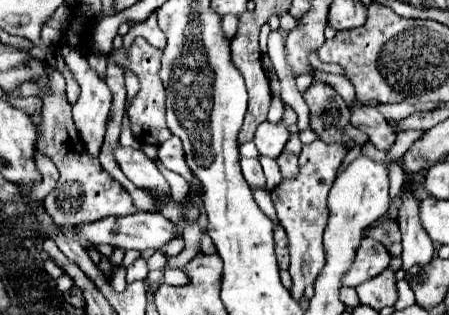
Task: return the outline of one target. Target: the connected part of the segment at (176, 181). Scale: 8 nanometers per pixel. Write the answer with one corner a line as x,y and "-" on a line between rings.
154,161
154,163
156,163
156,167
160,169
160,173
166,177
166,181
170,183
170,189
172,189
172,191
178,191
178,199
182,199
182,197
186,195
186,191
188,191
188,185
186,185
184,177
180,177
178,173
172,173
170,169
164,169
164,165
160,165
158,161

